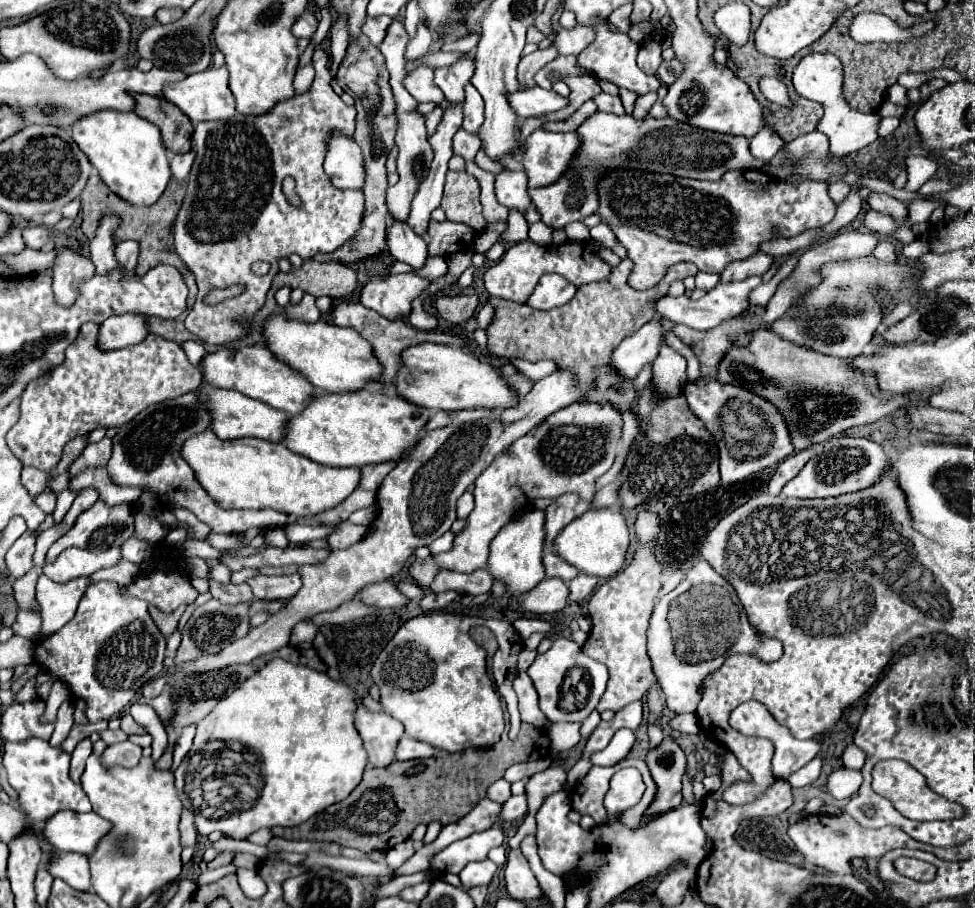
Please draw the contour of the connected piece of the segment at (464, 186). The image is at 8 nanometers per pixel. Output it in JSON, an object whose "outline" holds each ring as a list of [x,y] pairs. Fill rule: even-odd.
{"outline":[[[448,171],[440,209],[450,221],[464,221],[480,231],[486,221],[482,217],[482,205],[478,197],[480,187],[472,175],[468,175],[466,171]]]}

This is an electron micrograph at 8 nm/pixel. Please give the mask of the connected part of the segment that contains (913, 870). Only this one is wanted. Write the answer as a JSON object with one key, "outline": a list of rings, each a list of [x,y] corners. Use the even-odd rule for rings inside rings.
{"outline":[[[898,857],[894,861],[894,867],[900,875],[914,879],[914,881],[932,881],[936,877],[936,867],[918,859],[908,859],[908,857]]]}

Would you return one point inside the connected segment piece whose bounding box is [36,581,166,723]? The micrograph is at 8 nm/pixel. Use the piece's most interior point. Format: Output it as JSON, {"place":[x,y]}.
{"place":[111,648]}

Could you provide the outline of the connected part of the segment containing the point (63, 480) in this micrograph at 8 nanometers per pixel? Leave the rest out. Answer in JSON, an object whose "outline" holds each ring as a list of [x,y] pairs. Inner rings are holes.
{"outline":[[[66,471],[47,483],[47,491],[63,491],[68,488],[70,482],[69,472]]]}

